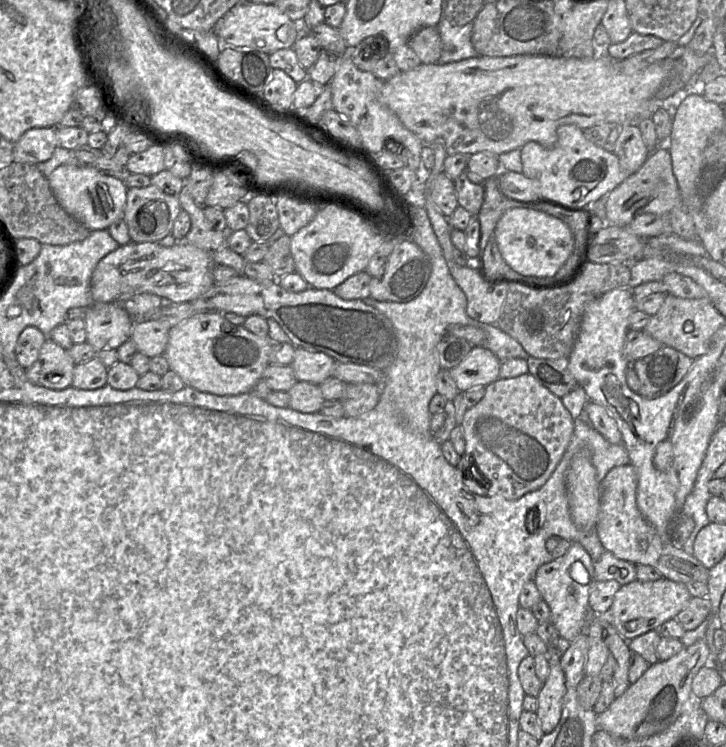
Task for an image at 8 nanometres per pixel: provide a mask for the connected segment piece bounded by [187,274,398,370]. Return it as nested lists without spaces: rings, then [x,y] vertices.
[[[239,274],[226,282],[216,282],[196,300],[187,303],[193,303],[199,308],[199,312],[233,312],[246,318],[251,315],[259,315],[265,319],[272,318],[280,325],[295,348],[301,347],[308,351],[323,352],[342,363],[385,370],[394,362],[398,352],[393,325],[385,315],[360,299],[345,300],[329,289],[307,288],[301,292],[290,292],[282,288],[277,280],[255,281],[244,274]]]

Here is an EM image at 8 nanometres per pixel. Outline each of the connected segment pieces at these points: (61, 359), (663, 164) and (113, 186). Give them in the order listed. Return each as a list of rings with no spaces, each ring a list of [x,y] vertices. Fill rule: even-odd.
[[[47,337],[38,359],[25,372],[27,379],[35,385],[63,390],[72,386],[75,366],[68,350]]]
[[[666,146],[652,151],[637,172],[614,188],[605,198],[607,225],[626,227],[635,216],[643,213],[662,215],[682,205],[676,177],[672,170],[672,158]]]
[[[61,165],[47,180],[58,204],[90,231],[107,230],[113,222],[123,219],[128,190],[123,179],[103,174],[89,165]]]

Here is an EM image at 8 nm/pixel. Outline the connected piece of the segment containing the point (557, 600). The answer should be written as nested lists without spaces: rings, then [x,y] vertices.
[[[574,542],[564,556],[541,565],[533,578],[542,599],[550,608],[551,623],[559,636],[570,642],[584,633],[587,621],[593,614],[588,602],[595,581],[594,562],[587,550],[580,543]]]

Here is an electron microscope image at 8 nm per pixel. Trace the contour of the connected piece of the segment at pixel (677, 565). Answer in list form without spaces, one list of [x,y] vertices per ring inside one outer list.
[[[631,464],[612,468],[600,483],[600,507],[596,531],[605,550],[618,559],[633,564],[649,565],[663,578],[674,582],[684,585],[693,582],[707,583],[709,569],[693,555],[684,552],[682,547],[663,540],[643,517],[636,504],[637,484],[637,471]]]

